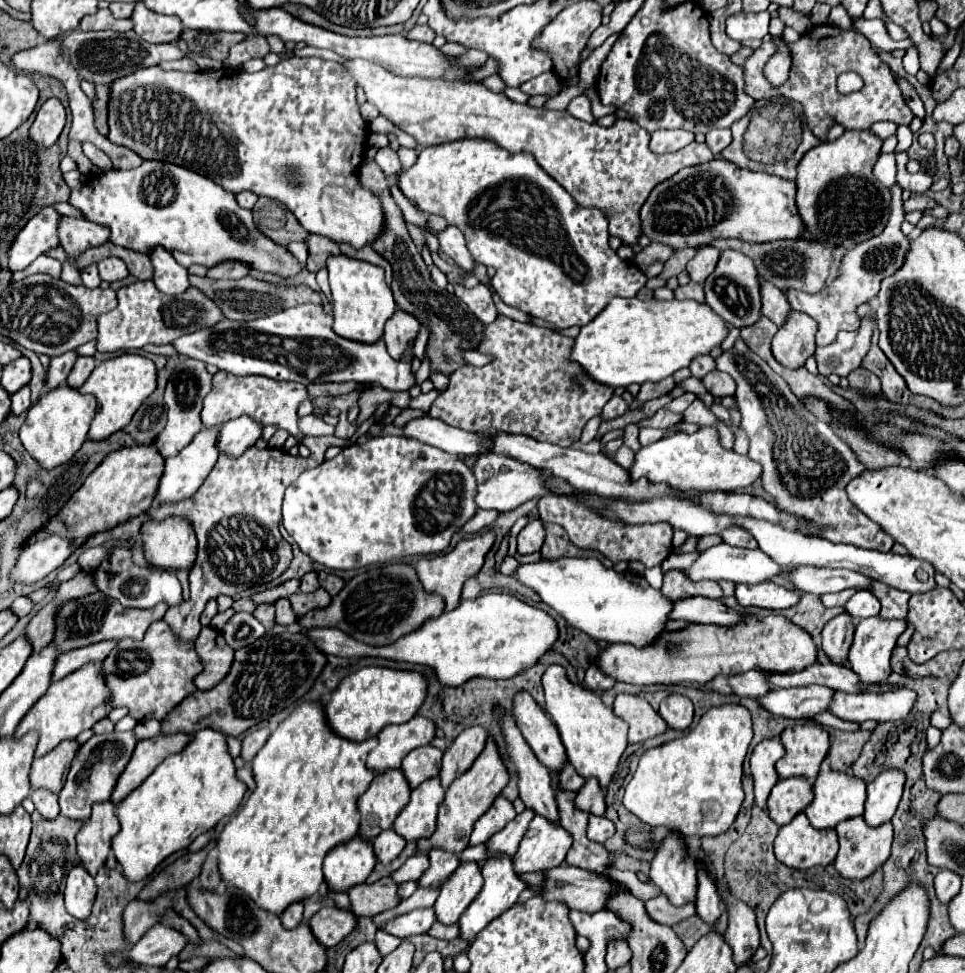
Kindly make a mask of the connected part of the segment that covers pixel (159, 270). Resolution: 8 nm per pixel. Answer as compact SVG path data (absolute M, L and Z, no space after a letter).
M157 247L157 251L153 251L151 263L155 267L155 285L161 293L165 295L181 295L183 291L189 289L189 273L185 267L181 267L173 255L169 255L169 251L165 251L163 247Z

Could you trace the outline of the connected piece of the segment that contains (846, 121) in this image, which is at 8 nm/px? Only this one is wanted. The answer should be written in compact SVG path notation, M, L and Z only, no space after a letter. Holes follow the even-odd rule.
M833 25L813 27L811 33L803 35L797 43L789 43L789 51L793 55L793 71L791 71L789 83L783 83L777 89L765 83L763 67L767 59L773 55L773 43L765 41L743 63L743 71L745 71L743 91L755 101L771 99L771 97L787 97L787 99L799 101L805 109L809 129L821 143L827 139L827 131L837 123L843 125L845 129L869 129L877 121L893 121L897 125L911 123L913 113L907 107L889 65L881 61L877 51L859 31L843 31ZM845 71L857 71L863 77L865 85L859 93L841 95L837 91L837 77Z

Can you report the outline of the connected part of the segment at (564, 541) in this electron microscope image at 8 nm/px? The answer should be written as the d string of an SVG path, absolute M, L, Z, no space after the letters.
M545 525L547 531L547 539L545 539L545 547L541 549L541 557L547 561L555 561L561 557L595 557L602 562L606 568L613 568L613 563L598 551L583 550L575 547L569 539L563 527L557 525Z

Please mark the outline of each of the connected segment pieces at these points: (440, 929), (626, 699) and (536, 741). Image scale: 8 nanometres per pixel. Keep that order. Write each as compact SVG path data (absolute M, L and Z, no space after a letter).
M436 921L427 932L427 934L437 939L451 941L459 936L459 924L456 923L447 926L443 925L439 921Z
M617 695L613 703L613 713L629 725L629 743L643 743L667 731L667 723L661 719L651 705L637 695Z
M521 693L515 699L513 717L535 757L551 773L559 773L567 763L567 753L549 715L541 711L537 703L533 703L533 697L529 693Z

